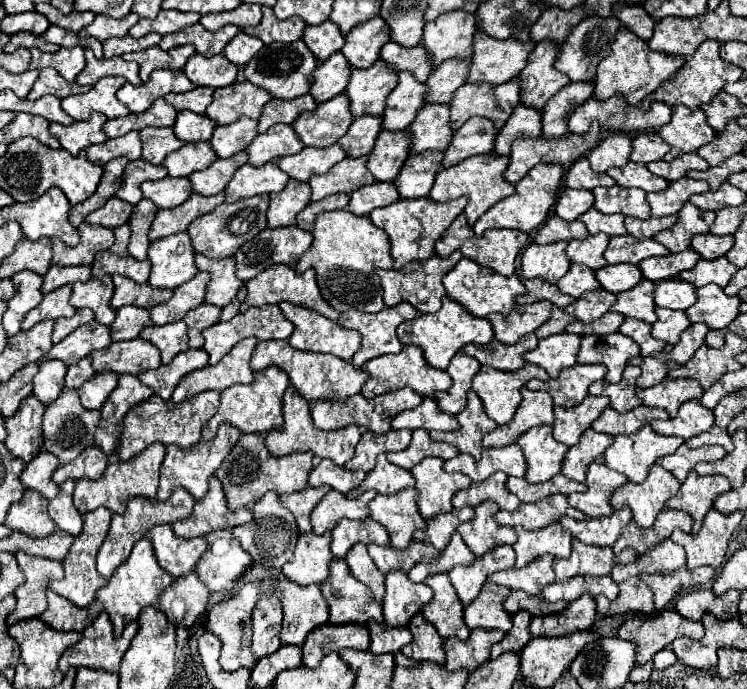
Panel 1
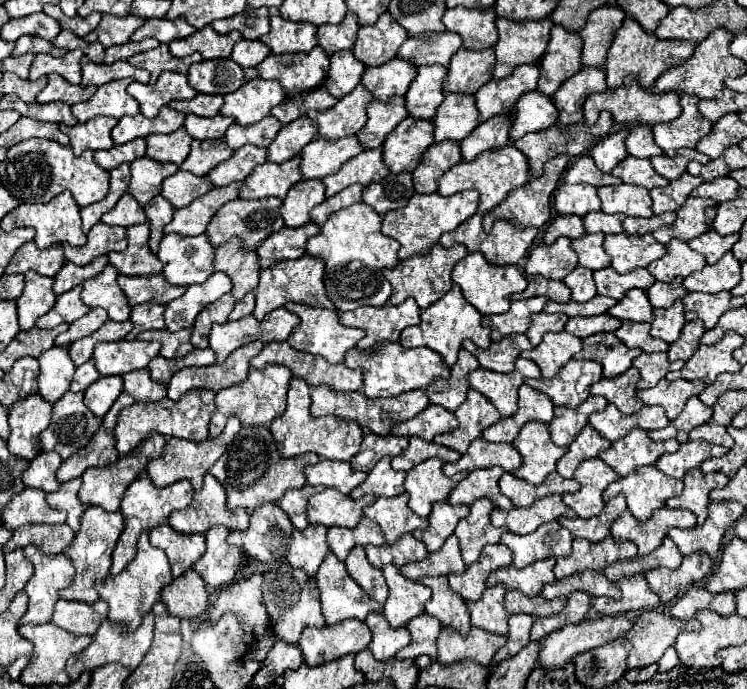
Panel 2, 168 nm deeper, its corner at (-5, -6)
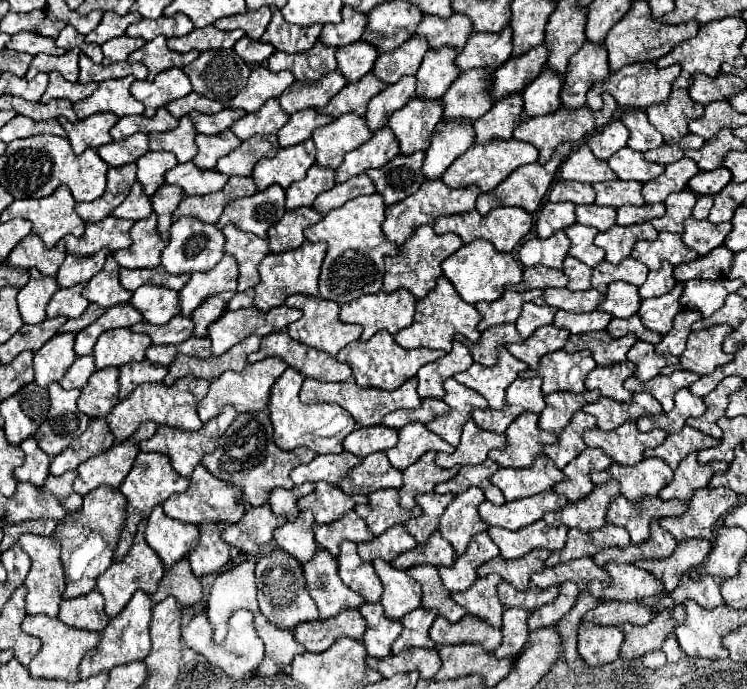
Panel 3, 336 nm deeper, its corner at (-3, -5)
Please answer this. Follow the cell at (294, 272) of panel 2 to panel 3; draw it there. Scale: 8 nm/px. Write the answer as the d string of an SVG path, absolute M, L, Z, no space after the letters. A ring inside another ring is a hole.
M304 241L298 249L286 251L286 253L268 253L260 263L260 283L254 287L254 307L262 313L266 313L272 307L284 305L288 295L302 293L310 297L318 297L318 277L320 267L324 261L326 243L308 243Z

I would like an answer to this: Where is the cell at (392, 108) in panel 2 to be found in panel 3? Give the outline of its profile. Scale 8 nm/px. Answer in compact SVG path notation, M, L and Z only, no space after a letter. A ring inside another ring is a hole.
M404 75L398 83L388 85L378 97L370 99L366 111L366 123L370 131L376 133L378 129L386 127L390 115L402 109L410 101L410 97L414 97L414 89L416 89L416 79Z

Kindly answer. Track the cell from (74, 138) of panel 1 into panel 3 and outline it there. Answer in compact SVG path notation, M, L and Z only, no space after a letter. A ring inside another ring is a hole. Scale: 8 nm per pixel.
M96 113L76 123L64 123L74 153L84 153L88 147L98 149L100 145L110 143L110 127L114 127L116 121L118 117L114 113Z

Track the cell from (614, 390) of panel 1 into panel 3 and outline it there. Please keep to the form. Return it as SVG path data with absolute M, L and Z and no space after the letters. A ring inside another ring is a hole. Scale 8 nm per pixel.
M624 361L612 367L596 367L586 377L586 389L598 389L604 397L620 403L630 403L632 393L624 389L624 381L634 375L634 363Z

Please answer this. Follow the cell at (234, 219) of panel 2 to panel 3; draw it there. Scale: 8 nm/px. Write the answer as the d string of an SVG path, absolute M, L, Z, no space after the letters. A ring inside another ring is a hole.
M270 185L264 191L258 191L250 197L242 197L230 201L224 207L222 217L218 219L216 227L222 229L226 223L234 223L238 229L254 233L258 237L266 237L266 231L278 223L286 215L284 209L284 189L278 185Z

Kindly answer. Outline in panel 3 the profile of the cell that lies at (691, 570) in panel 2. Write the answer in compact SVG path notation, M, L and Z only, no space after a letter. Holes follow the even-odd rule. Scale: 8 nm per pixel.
M688 539L682 541L674 555L670 555L668 559L662 561L642 561L636 563L640 569L650 571L656 579L660 579L664 583L664 591L670 593L674 591L674 587L678 585L680 577L690 573L694 567L700 567L702 561L706 559L706 555L710 553L712 543L704 541L704 539Z

